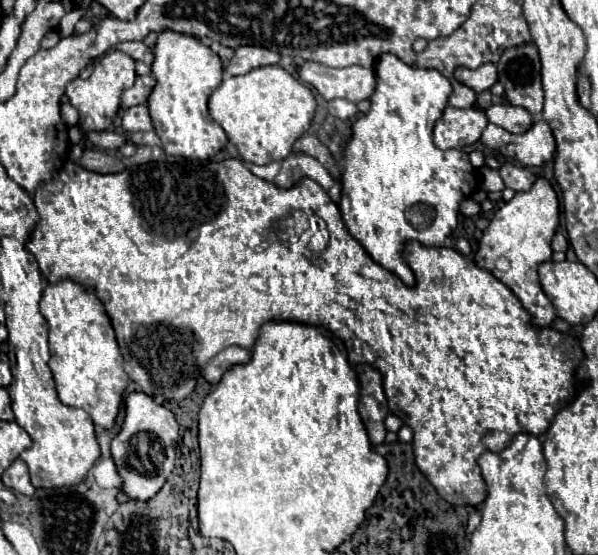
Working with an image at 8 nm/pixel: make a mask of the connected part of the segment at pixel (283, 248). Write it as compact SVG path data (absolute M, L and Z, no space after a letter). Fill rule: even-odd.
M226 159L226 161L174 161L174 163L146 163L146 165L136 165L132 169L124 169L120 173L96 173L88 171L72 161L68 161L58 179L50 183L40 183L36 193L34 193L34 205L40 215L40 221L30 233L30 239L26 243L26 249L40 259L40 267L48 267L50 275L56 277L58 281L76 281L80 285L86 285L96 293L96 297L102 301L112 327L116 331L116 339L120 345L120 351L124 355L124 367L126 373L130 375L132 381L140 385L140 389L152 397L164 395L166 399L184 399L192 393L196 379L202 375L204 365L222 349L238 345L244 349L250 349L258 337L258 327L264 321L270 319L282 319L282 321L296 321L296 323L306 323L314 327L326 327L330 329L336 337L340 337L344 343L352 343L352 351L348 351L350 363L372 363L376 371L382 373L382 383L384 383L384 393L388 399L388 409L396 417L400 417L414 433L414 457L418 469L426 475L426 479L436 487L437 493L448 503L454 506L480 505L486 497L486 485L480 475L480 467L476 459L484 451L502 451L508 447L512 437L516 433L532 433L540 435L544 433L554 415L564 409L568 399L572 401L576 397L578 385L572 381L574 369L582 361L582 349L578 341L568 335L560 333L554 329L534 329L530 325L530 315L524 311L516 295L500 283L490 271L480 269L474 265L474 261L466 259L454 249L448 247L426 247L420 245L418 241L408 241L402 249L402 255L406 255L408 267L414 271L416 285L408 287L402 283L400 277L396 277L388 269L380 269L372 258L368 255L362 245L352 241L352 236L348 233L338 205L330 199L328 193L312 179L302 177L296 185L290 189L282 189L266 179L256 177L252 171L244 167L240 159ZM312 209L318 217L322 217L328 225L330 239L326 251L308 251L306 247L296 247L286 243L286 235L280 231L280 223L288 217L292 217L296 233L304 231L308 221L304 211Z

